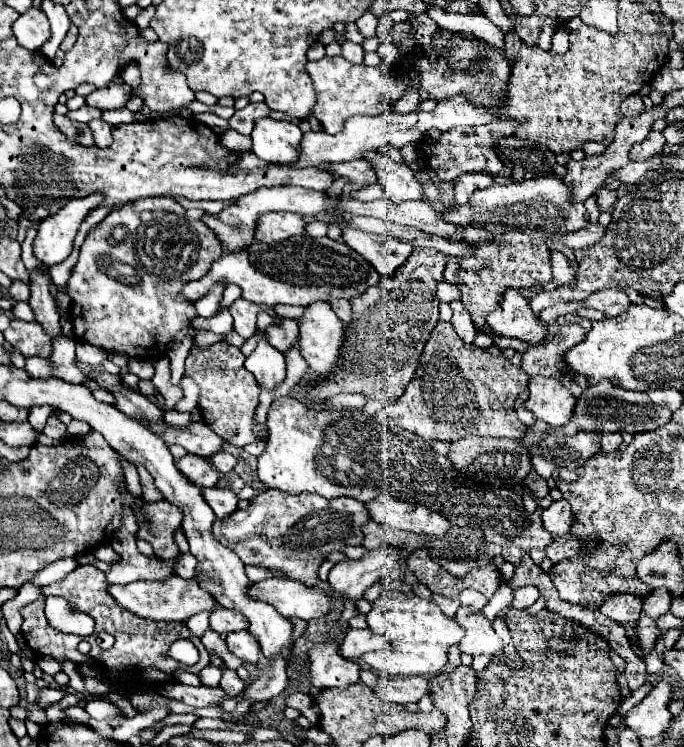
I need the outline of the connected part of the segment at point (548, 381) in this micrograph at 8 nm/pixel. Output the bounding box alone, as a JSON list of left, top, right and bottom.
[526,376,576,428]

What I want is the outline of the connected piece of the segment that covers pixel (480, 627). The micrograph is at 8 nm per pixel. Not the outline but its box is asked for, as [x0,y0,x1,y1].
[456,606,502,654]

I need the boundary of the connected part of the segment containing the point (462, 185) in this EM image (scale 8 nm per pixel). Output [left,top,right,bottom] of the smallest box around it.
[454,172,494,204]

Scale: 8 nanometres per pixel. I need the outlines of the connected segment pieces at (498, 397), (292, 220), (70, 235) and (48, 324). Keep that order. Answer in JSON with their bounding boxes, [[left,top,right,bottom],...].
[[374,326,528,440],[254,212,304,244],[32,196,102,266],[30,270,60,340]]

